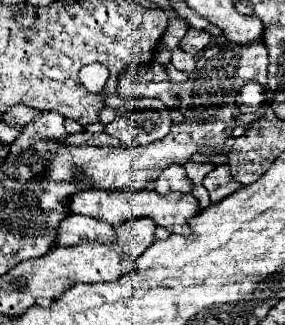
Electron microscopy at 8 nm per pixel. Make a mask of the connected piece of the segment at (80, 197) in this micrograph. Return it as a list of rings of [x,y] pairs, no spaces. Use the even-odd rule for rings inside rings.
[[[78,191],[70,197],[68,201],[68,209],[70,213],[78,213],[78,215],[86,215],[86,217],[94,217],[98,221],[106,221],[112,227],[126,223],[126,221],[134,221],[134,219],[142,219],[148,217],[152,219],[158,227],[166,227],[170,233],[180,233],[180,235],[188,235],[190,227],[188,227],[188,219],[194,217],[200,209],[196,203],[196,197],[192,193],[170,193],[170,195],[160,195],[156,191]]]

